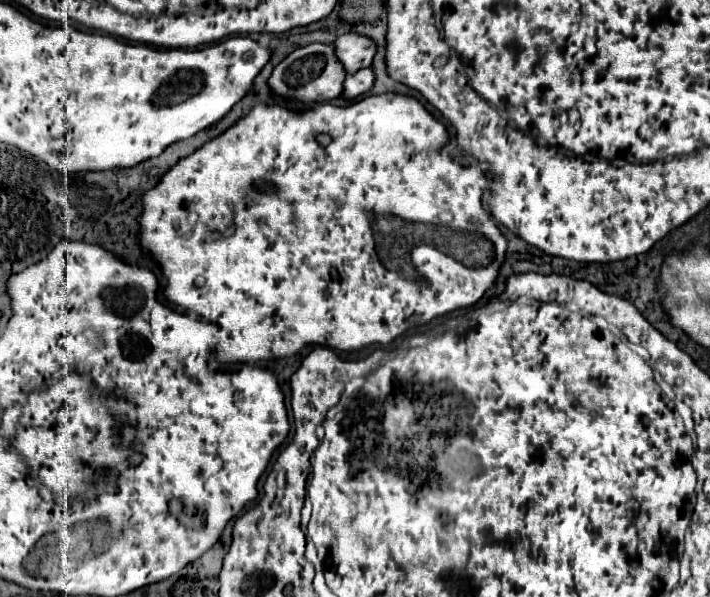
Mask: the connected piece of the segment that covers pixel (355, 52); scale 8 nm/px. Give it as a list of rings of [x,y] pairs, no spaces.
[[[343,34],[335,40],[335,56],[343,64],[347,74],[355,74],[361,68],[369,68],[375,56],[375,42],[359,34]]]

